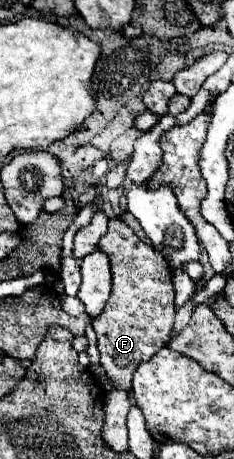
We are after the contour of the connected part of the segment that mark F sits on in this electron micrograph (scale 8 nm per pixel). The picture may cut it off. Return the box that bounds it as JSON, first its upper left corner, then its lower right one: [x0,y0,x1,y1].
[92,218,176,392]

